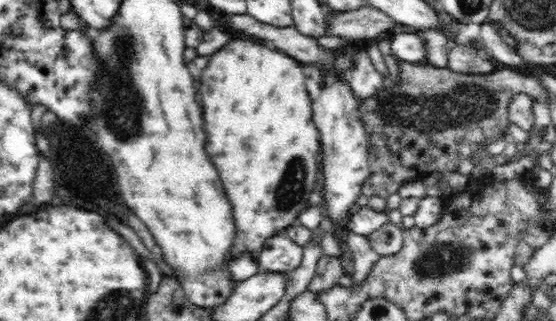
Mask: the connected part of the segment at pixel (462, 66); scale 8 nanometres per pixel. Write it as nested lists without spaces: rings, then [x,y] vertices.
[[[455,45],[448,52],[447,67],[452,71],[480,75],[492,73],[500,66],[495,61],[486,61],[478,55],[478,45]]]

